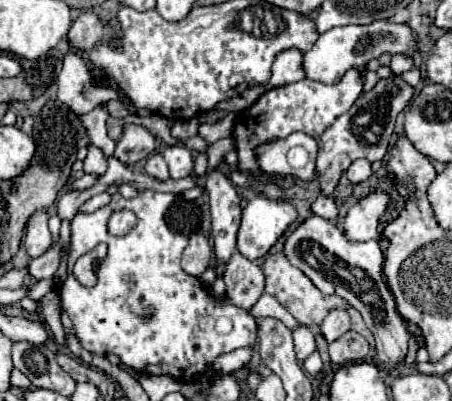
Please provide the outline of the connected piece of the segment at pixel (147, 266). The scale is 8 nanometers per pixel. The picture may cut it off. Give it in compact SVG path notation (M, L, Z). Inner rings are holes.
M141 190L139 196L133 200L127 200L121 194L115 194L107 206L91 214L77 212L75 218L71 220L71 254L67 264L67 280L61 286L57 286L57 292L59 292L61 310L67 312L69 318L73 320L75 336L85 350L99 356L117 354L125 366L131 366L137 372L157 374L157 376L169 374L181 382L187 382L203 376L205 372L213 374L211 362L219 354L237 350L241 346L255 346L257 340L255 340L255 318L247 310L235 308L227 300L213 298L203 288L199 278L187 276L181 270L179 262L187 246L187 236L173 232L165 222L165 214L173 204L173 200L175 200L175 194ZM123 208L135 210L139 222L127 236L117 238L107 232L107 220L115 210L123 210ZM99 242L109 244L107 256L95 268L97 284L93 288L85 288L73 276L73 264L77 256L91 252Z

